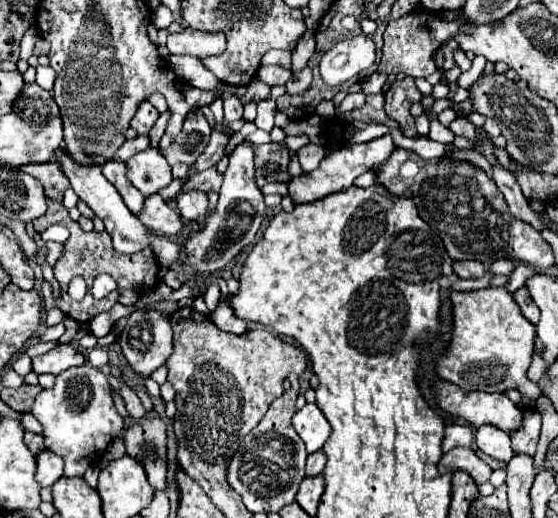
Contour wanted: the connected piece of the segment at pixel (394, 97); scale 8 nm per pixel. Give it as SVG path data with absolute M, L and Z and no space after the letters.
M404 77L402 81L394 81L390 89L386 91L386 105L384 111L390 119L396 119L404 131L404 135L414 137L414 119L410 115L410 105L418 103L422 99L422 93L418 91L414 77Z

